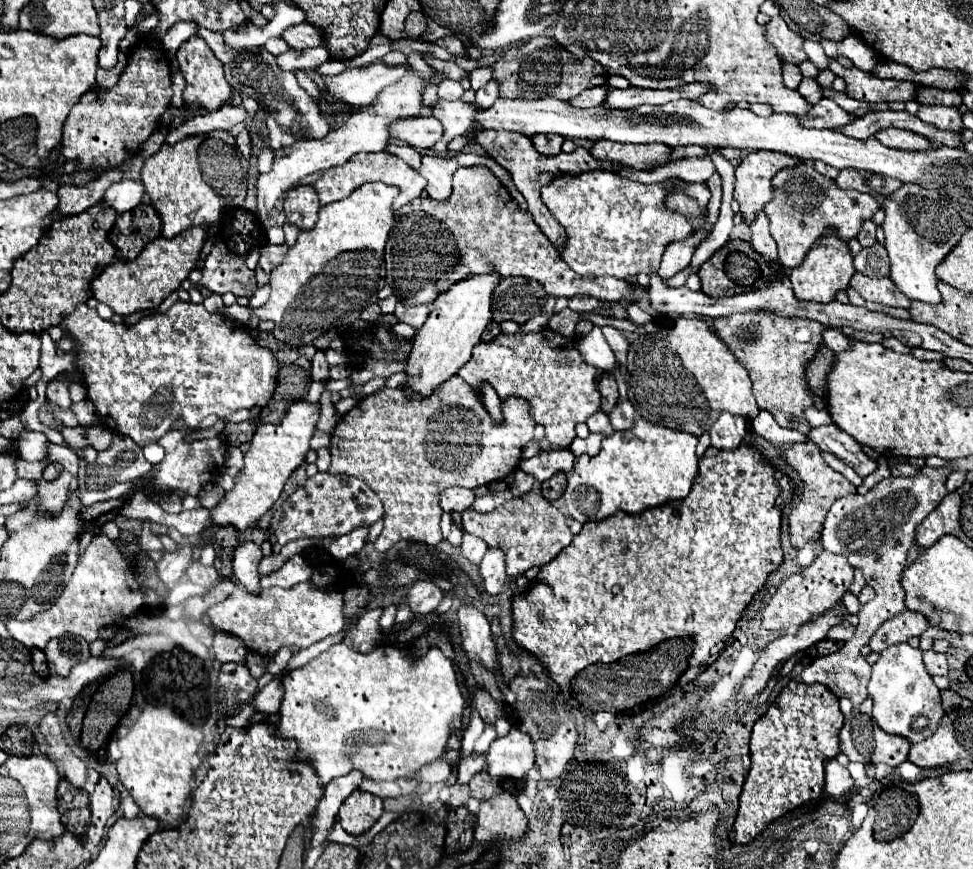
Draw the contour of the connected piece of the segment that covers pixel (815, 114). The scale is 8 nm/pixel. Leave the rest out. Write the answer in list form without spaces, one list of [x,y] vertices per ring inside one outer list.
[[[824,97],[810,109],[810,113],[802,117],[802,123],[806,123],[806,127],[816,127],[816,129],[838,129],[850,125],[854,119],[856,115],[844,111],[832,99]]]

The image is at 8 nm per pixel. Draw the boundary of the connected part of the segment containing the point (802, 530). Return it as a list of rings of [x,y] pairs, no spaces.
[[[794,443],[786,449],[784,459],[800,473],[800,479],[804,481],[804,491],[802,491],[802,499],[798,505],[792,507],[790,511],[790,537],[792,537],[792,545],[796,549],[804,547],[812,537],[820,537],[822,531],[822,523],[826,517],[826,511],[830,509],[830,505],[840,499],[846,497],[850,493],[856,493],[856,487],[840,473],[836,473],[834,469],[828,467],[828,463],[822,459],[820,449],[814,447],[814,443]]]

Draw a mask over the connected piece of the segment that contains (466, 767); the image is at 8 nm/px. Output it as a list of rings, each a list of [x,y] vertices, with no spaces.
[[[472,753],[464,757],[458,765],[458,783],[468,783],[470,777],[486,769],[486,753]]]

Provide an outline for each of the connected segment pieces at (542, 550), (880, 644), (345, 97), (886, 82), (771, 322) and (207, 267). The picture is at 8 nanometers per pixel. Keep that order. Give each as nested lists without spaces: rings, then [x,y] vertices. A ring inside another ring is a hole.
[[[532,491],[520,499],[506,501],[490,513],[478,513],[468,507],[462,511],[462,527],[466,533],[486,539],[490,547],[500,547],[506,551],[506,573],[510,577],[522,575],[530,567],[542,567],[550,563],[572,541],[572,531],[568,529],[564,515],[542,495]]]
[[[902,611],[880,625],[880,629],[870,639],[870,649],[880,653],[886,647],[908,641],[914,635],[920,637],[926,629],[928,629],[928,619],[922,613]]]
[[[382,61],[362,69],[348,69],[336,77],[326,77],[328,103],[348,103],[352,107],[368,107],[388,85],[398,83],[410,71],[408,63],[386,65]]]
[[[828,59],[828,69],[834,75],[840,75],[846,79],[846,95],[880,103],[880,101],[914,101],[914,95],[918,93],[918,83],[914,81],[892,81],[892,79],[878,79],[858,67],[846,69],[836,59]]]
[[[768,313],[722,317],[714,319],[712,327],[718,331],[718,335],[722,335],[730,351],[734,351],[734,355],[748,367],[758,407],[768,409],[782,427],[792,427],[806,435],[810,425],[802,413],[812,405],[812,399],[804,379],[804,365],[814,357],[826,327],[820,327],[820,323],[810,319],[782,319]],[[790,419],[794,419],[792,425],[788,423]]]
[[[208,255],[202,267],[200,285],[214,293],[234,293],[236,297],[252,297],[258,287],[254,271],[236,255]]]

